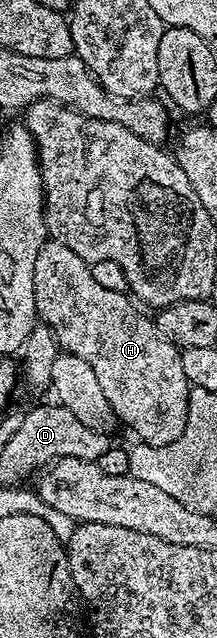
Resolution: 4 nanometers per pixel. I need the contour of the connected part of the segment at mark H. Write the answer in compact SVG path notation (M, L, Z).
M50 238L43 243L37 254L33 290L38 319L51 328L58 347L66 355L89 362L93 374L97 374L97 382L105 398L109 398L109 406L118 419L122 423L124 420L144 444L165 446L181 438L181 430L185 430L187 421L187 403L191 388L185 378L185 370L181 367L180 349L161 338L154 319L141 310L140 305L127 292L105 290L105 286L93 279L88 261L73 254L69 246L61 246L61 242Z

